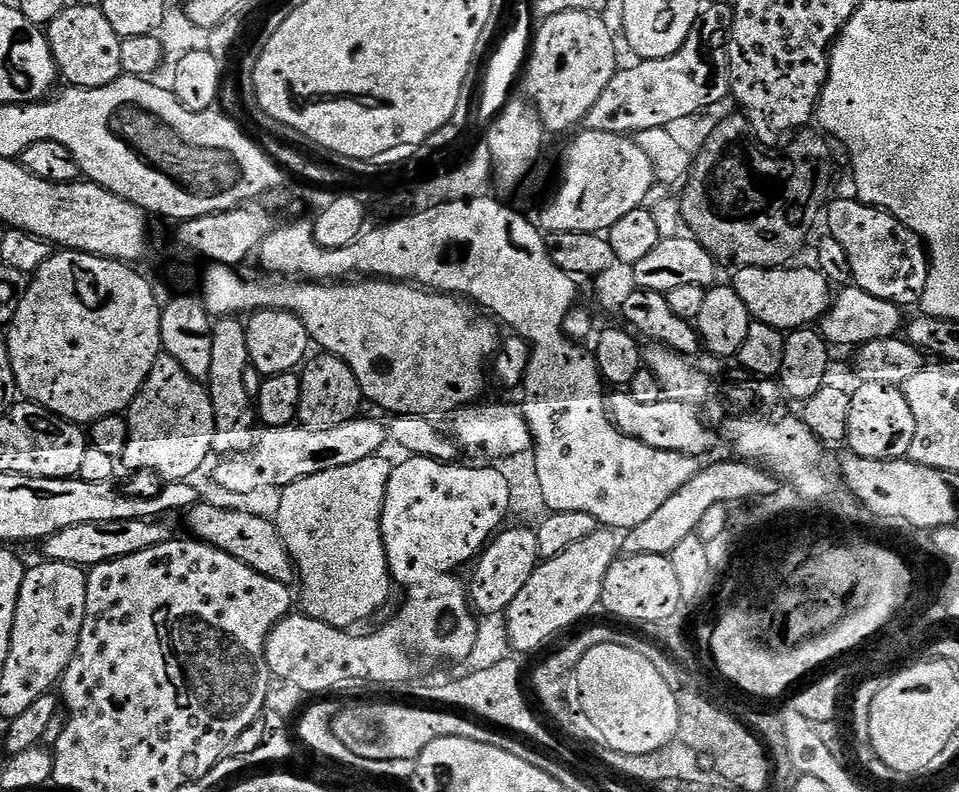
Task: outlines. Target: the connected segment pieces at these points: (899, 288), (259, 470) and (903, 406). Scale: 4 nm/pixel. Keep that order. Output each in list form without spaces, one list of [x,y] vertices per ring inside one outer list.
[[[859,198],[851,199],[833,199],[827,205],[826,232],[827,235],[838,238],[840,245],[846,249],[852,271],[852,284],[866,290],[866,294],[874,294],[874,298],[882,298],[886,302],[901,306],[919,305],[926,290],[929,265],[924,241],[918,234],[914,234],[914,230],[910,230],[910,226],[902,226],[902,222],[894,218],[894,214],[863,204]]]
[[[353,418],[326,430],[303,426],[265,427],[259,433],[258,443],[248,452],[234,452],[221,459],[224,461],[216,468],[216,484],[236,496],[252,496],[267,488],[283,490],[322,470],[338,470],[363,460],[371,460],[384,443],[389,443],[390,432],[376,420],[360,419]]]
[[[867,382],[851,393],[850,426],[846,441],[851,455],[875,460],[903,460],[914,442],[914,414],[900,388]]]

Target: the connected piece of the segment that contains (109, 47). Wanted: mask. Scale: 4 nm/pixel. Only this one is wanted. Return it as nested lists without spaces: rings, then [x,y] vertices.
[[[76,4],[62,9],[46,25],[46,35],[56,59],[59,75],[64,76],[77,90],[101,88],[119,80],[122,73],[121,37],[110,26],[103,7],[92,4]]]

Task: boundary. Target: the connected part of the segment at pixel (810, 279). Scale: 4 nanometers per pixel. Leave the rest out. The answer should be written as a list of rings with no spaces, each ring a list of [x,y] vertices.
[[[740,266],[735,269],[736,293],[738,298],[742,298],[742,302],[746,302],[746,310],[753,320],[761,320],[766,326],[774,326],[781,330],[795,330],[815,325],[827,316],[834,299],[834,292],[828,279],[815,267],[792,267],[745,268]]]

